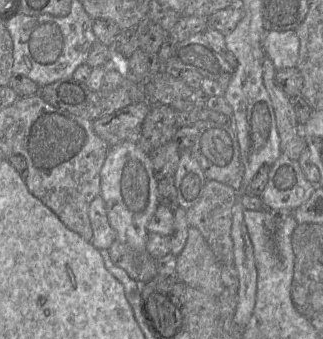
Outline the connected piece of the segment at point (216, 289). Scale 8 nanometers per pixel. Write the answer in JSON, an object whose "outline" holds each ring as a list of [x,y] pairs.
{"outline":[[[189,226],[186,244],[176,257],[176,274],[186,286],[202,290],[211,296],[219,296],[225,287],[221,281],[221,265],[198,229]]]}

